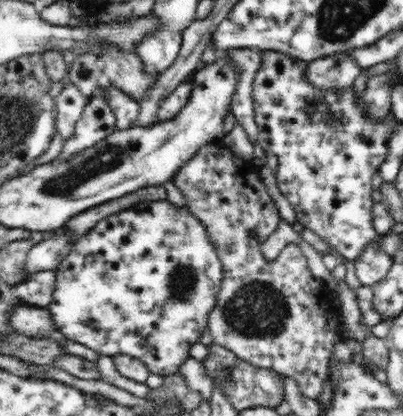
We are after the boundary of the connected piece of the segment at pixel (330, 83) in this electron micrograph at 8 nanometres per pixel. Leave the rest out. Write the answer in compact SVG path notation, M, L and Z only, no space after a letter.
M335 53L313 61L300 60L305 76L320 89L340 90L352 86L363 68L348 55Z

